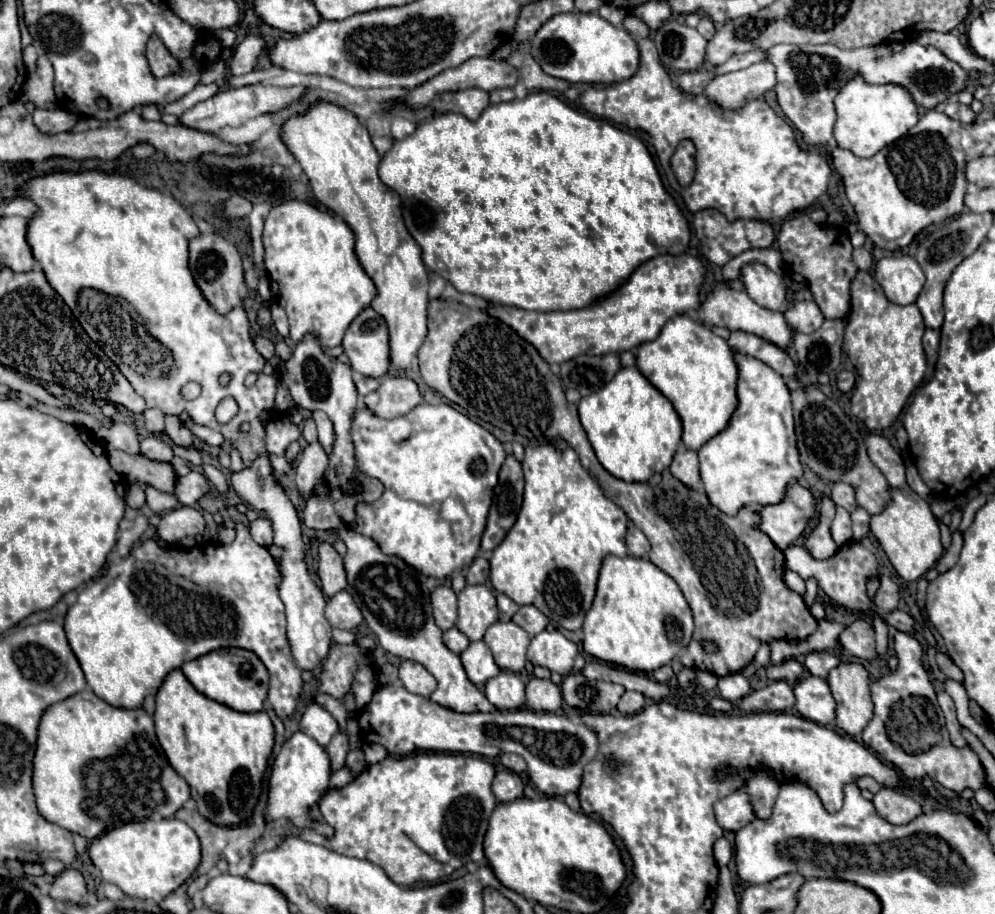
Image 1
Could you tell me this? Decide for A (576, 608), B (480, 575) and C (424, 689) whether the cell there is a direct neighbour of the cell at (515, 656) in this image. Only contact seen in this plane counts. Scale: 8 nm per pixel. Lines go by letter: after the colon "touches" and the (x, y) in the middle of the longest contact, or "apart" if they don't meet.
A: apart
B: apart
C: apart

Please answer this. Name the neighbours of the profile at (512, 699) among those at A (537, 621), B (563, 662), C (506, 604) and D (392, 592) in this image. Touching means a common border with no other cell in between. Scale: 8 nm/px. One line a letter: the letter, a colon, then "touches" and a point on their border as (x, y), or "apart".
A: apart
B: apart
C: apart
D: touches (487, 698)

